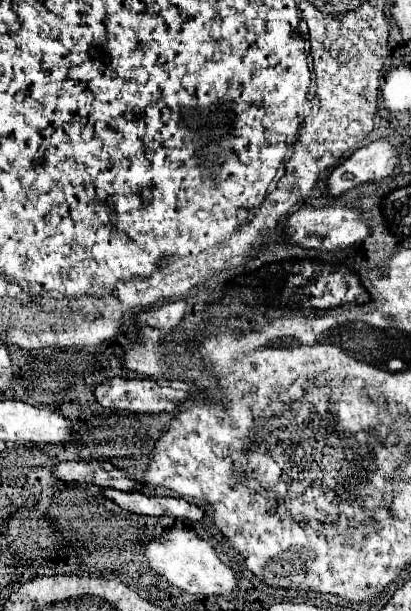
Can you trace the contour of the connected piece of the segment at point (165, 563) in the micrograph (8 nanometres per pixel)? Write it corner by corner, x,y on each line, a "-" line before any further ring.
173,529
167,535
153,539
146,547
145,557
153,571
161,573
173,587
183,591
201,595
227,595
237,589
235,571
219,559
209,541
201,539
189,529

